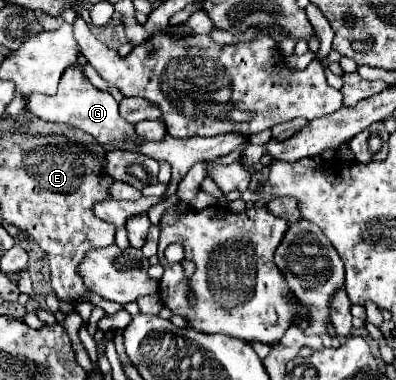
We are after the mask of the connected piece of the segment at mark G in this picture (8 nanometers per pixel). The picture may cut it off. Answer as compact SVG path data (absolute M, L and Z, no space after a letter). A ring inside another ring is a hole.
M80 66L66 68L66 72L62 74L62 80L58 84L58 92L54 96L32 94L32 96L26 96L24 100L26 100L26 112L30 116L36 116L46 122L70 124L70 126L80 128L86 134L94 136L94 140L98 140L102 144L108 144L112 140L126 138L126 136L136 136L134 126L128 124L126 120L122 120L122 116L118 114L118 102L114 100L114 96L110 92L104 92L104 90L98 90L96 86L92 86L88 82L88 78L82 74Z

